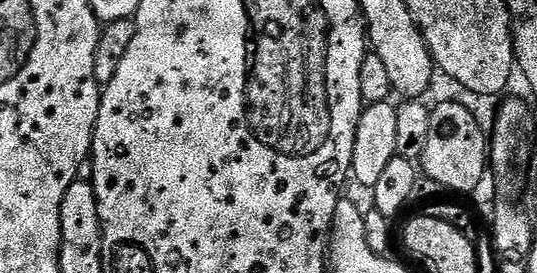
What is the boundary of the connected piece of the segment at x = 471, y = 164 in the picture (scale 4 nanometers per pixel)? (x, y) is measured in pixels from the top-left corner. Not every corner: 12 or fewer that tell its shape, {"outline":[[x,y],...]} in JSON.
{"outline":[[462,103],[430,107],[420,171],[450,191],[488,175],[488,135]]}

